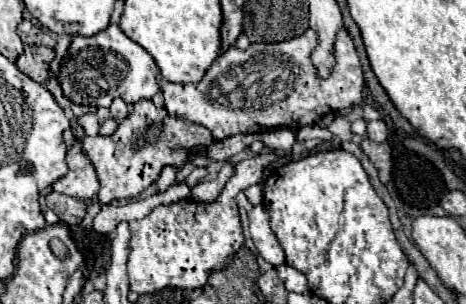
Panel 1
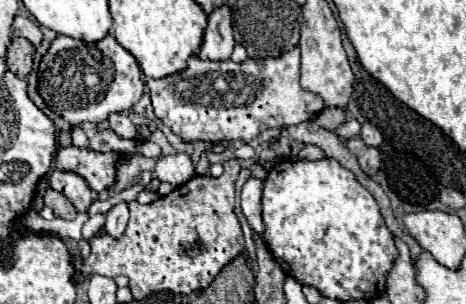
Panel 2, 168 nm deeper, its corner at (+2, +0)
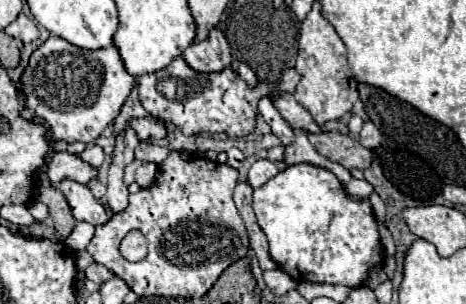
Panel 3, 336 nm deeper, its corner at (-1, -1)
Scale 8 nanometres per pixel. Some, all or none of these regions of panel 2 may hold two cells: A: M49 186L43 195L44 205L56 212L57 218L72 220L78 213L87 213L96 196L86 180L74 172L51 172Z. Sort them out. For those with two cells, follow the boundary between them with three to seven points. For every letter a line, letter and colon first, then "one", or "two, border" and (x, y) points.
A: two, border (50, 187), (59, 191), (76, 209)

